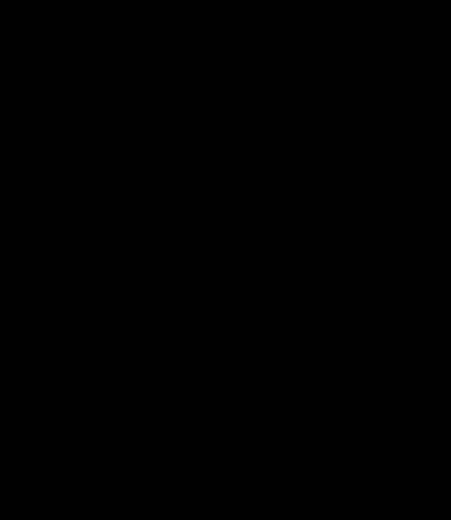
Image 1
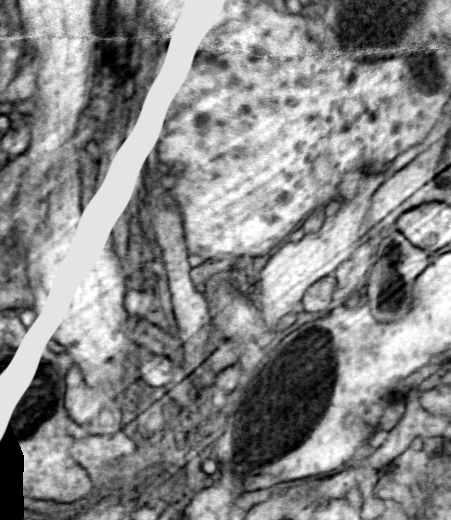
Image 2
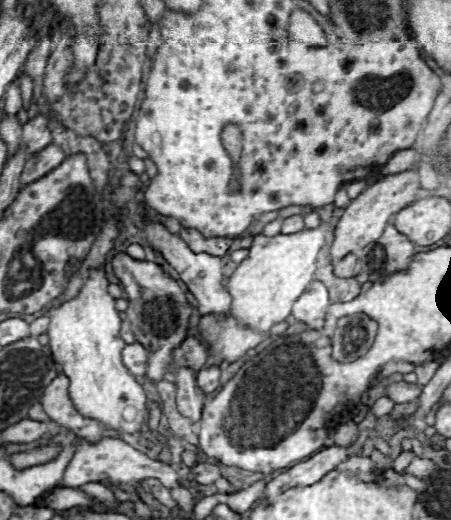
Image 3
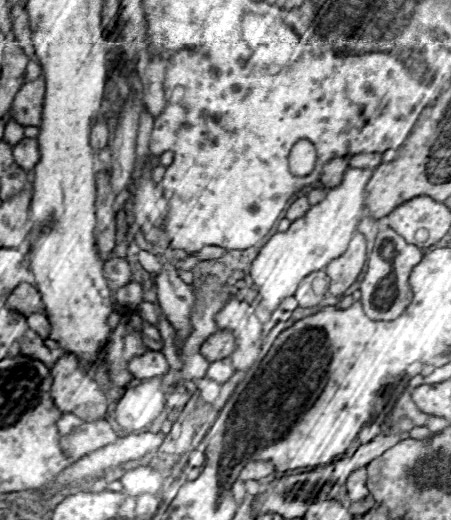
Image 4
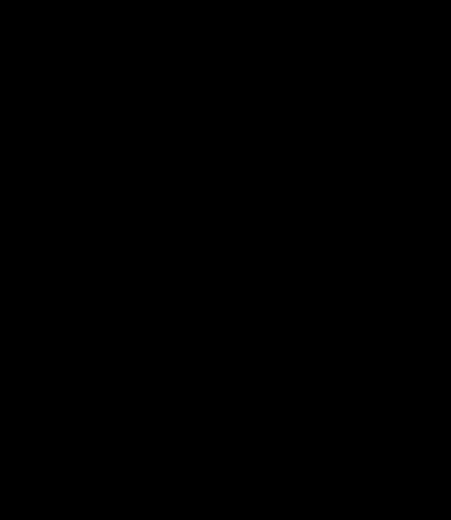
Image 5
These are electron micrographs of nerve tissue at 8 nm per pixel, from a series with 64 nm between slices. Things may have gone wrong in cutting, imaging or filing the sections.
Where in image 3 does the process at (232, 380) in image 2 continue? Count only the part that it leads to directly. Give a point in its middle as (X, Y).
(208, 380)

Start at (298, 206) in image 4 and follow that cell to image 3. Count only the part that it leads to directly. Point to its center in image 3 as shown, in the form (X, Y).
(295, 224)

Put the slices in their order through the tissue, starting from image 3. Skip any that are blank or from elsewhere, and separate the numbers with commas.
3, 2, 4

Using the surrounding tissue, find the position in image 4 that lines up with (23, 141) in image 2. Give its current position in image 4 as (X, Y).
(37, 148)

